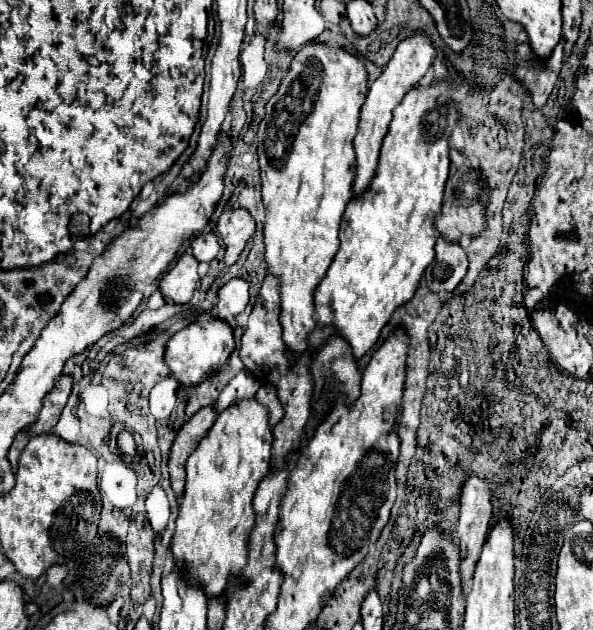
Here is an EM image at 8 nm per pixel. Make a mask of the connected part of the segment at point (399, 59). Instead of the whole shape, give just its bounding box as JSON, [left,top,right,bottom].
[353,34,435,194]

